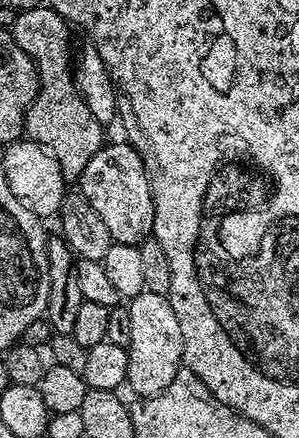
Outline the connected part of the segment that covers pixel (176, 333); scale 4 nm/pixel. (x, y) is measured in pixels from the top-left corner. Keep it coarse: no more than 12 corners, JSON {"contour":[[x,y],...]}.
{"contour":[[170,297],[130,299],[126,385],[140,399],[173,384],[183,366]]}

